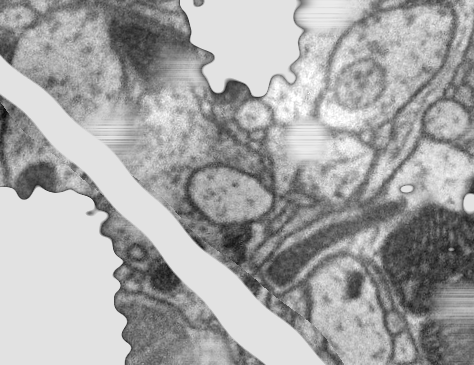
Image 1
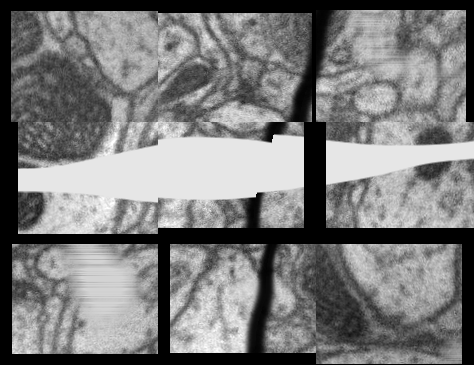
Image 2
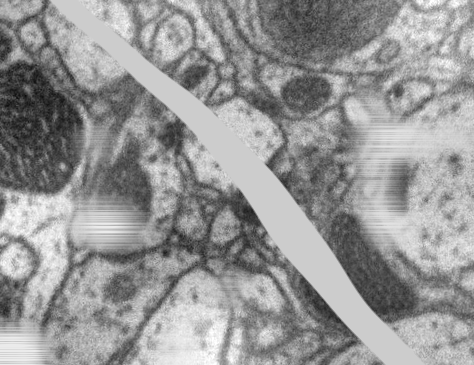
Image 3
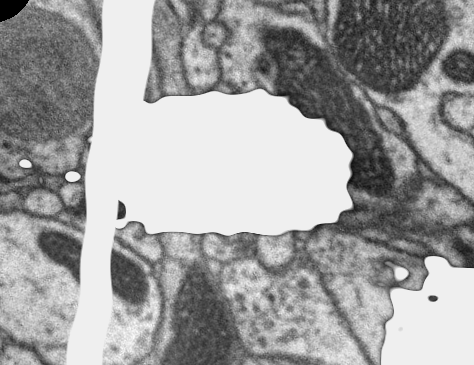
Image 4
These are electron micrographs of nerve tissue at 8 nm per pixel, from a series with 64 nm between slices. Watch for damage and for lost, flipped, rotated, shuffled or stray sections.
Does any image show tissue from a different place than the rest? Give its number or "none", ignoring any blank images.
none

